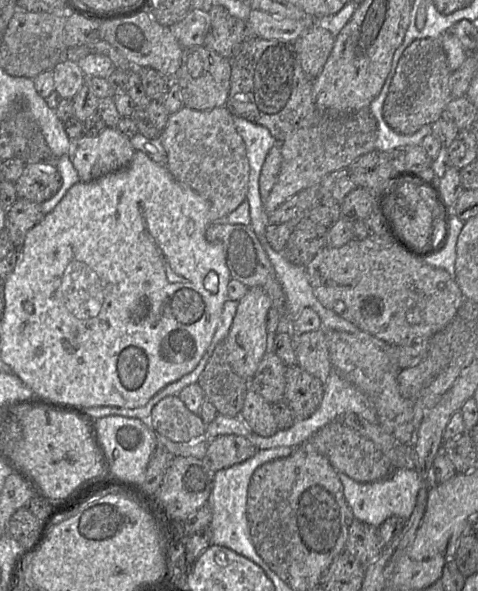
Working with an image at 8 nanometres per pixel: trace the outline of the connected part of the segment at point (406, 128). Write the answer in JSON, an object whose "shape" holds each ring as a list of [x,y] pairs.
{"shape":[[[417,39],[402,53],[388,95],[383,106],[383,116],[397,133],[412,135],[424,125],[431,125],[444,112],[452,98],[449,80],[452,71],[439,39]]]}

